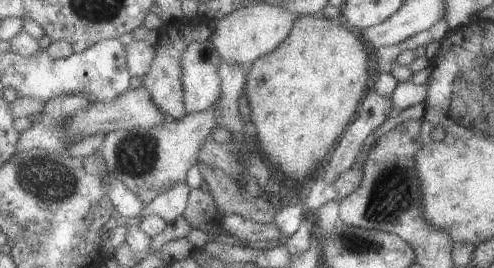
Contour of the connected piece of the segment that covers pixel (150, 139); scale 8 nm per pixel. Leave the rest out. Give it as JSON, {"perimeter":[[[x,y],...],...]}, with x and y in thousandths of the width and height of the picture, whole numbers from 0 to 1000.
{"perimeter":[[[429,403],[407,422],[381,425],[364,448],[340,437],[326,466],[308,478],[235,481],[215,500],[200,560],[231,657],[239,660],[275,731],[281,731],[294,765],[302,765],[320,728],[344,713],[360,683],[377,683],[385,631],[405,601],[407,545],[425,511],[441,515],[449,493],[449,470],[443,463],[443,422],[435,403]]]}

